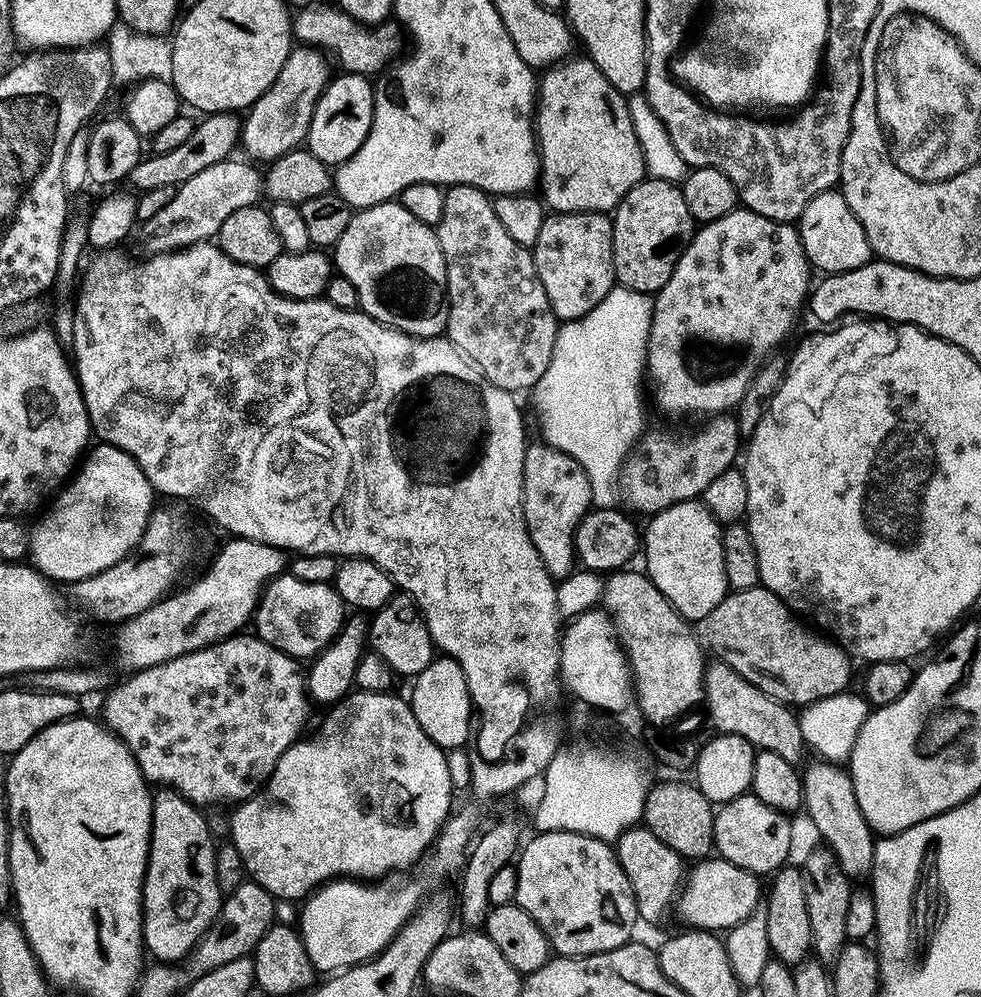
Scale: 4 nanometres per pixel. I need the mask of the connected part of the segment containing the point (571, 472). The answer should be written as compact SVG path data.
M537 442L525 447L523 458L524 517L531 530L531 540L555 580L571 576L577 565L576 534L582 518L593 507L593 491L585 470L564 451Z

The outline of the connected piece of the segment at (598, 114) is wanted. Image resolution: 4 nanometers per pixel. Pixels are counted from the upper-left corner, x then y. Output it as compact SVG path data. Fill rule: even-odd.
M576 59L561 60L538 80L534 113L536 143L540 153L538 188L545 205L553 213L611 213L620 205L622 198L626 198L626 194L630 194L630 190L645 179L642 146L638 146L638 134L634 134L634 122L630 122L628 96L610 86L610 78L606 78L606 74L602 74L592 60Z

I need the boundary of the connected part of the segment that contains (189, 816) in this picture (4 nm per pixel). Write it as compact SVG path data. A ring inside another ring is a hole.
M160 790L152 797L152 833L148 865L144 875L142 906L144 907L144 946L149 957L161 964L174 964L192 952L192 947L203 938L220 912L222 893L214 874L217 845L212 844L212 832L201 809L182 794Z

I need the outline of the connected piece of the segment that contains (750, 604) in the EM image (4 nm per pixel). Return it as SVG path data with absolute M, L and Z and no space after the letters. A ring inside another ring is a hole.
M760 585L751 587L750 590L731 591L712 612L708 626L710 642L716 652L714 654L724 664L730 665L742 678L746 678L752 685L758 686L763 693L774 697L780 703L803 706L845 691L849 687L848 680L852 668L849 653L835 641L802 623L804 622L788 604L782 602L773 591Z

